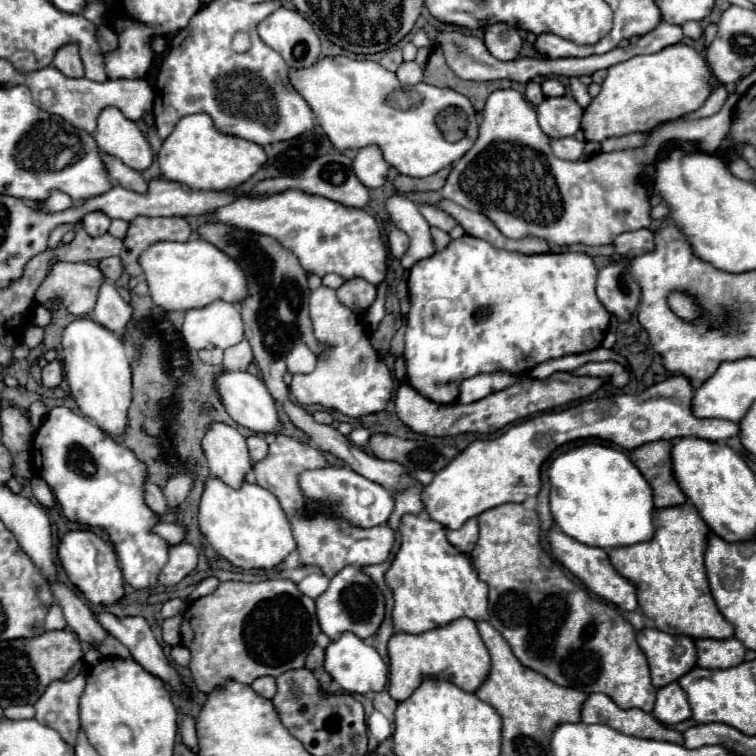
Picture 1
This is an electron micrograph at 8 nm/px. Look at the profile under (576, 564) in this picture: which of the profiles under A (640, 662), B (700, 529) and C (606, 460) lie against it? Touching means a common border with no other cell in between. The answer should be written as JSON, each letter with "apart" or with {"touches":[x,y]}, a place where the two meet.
{"A":{"touches":[569,574]},"B":{"touches":[625,579]},"C":{"touches":[579,541]}}

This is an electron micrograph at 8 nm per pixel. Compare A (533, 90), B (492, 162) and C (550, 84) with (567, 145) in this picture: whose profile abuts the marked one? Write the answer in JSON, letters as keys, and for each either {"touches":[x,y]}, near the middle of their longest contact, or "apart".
{"A":"apart","B":{"touches":[560,157]},"C":"apart"}

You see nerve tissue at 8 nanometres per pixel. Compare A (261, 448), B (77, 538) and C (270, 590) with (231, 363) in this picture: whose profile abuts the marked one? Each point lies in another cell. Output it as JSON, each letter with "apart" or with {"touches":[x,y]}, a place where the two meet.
{"A":"apart","B":"apart","C":"apart"}

